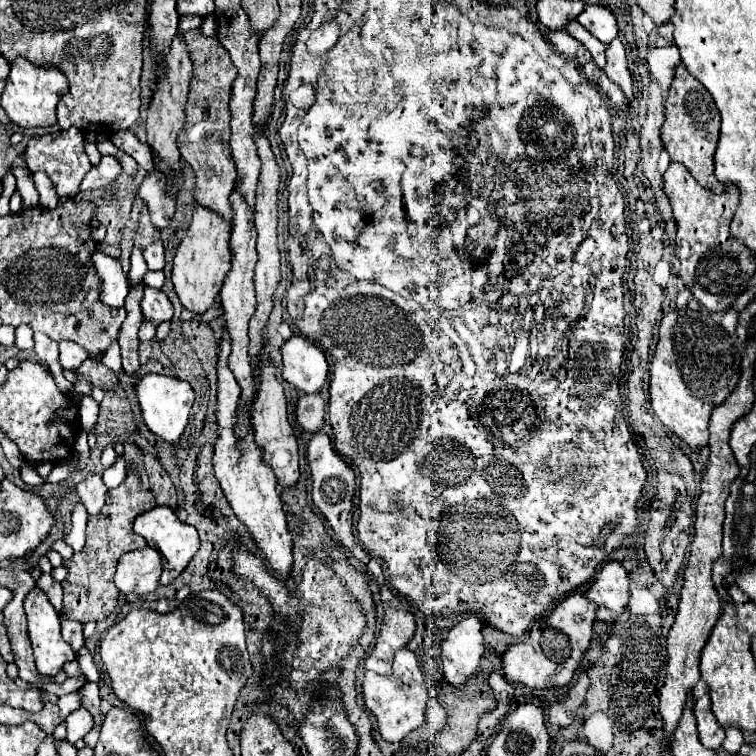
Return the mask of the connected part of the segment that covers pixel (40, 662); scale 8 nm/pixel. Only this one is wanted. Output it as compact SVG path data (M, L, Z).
M33 589L25 599L25 613L29 621L29 639L35 653L37 671L43 675L61 673L67 661L73 661L77 655L69 643L61 637L61 621L47 595L41 589Z

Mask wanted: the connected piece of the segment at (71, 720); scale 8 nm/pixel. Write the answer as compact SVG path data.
M79 707L73 713L69 713L69 717L65 719L65 725L67 725L65 741L75 745L77 741L81 741L85 737L85 733L91 731L93 717L89 717L89 711L85 707Z

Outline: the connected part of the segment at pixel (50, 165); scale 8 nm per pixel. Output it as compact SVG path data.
M67 129L67 131L53 133L53 135L35 137L29 141L23 157L25 157L29 171L33 171L33 173L43 171L49 175L49 179L53 181L61 199L71 197L79 191L79 185L89 169L89 159L87 159L87 153L83 149L83 133L79 129Z

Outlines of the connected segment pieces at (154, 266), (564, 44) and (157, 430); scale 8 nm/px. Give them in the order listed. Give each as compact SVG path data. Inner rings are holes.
M155 241L155 243L151 243L149 247L145 247L143 255L145 255L147 267L149 267L151 271L163 269L163 265L165 265L165 255L163 255L163 243L161 243L161 241Z
M561 29L561 31L549 31L547 39L551 41L551 45L559 53L563 53L569 59L573 59L577 65L585 65L585 61L591 59L589 51L577 39L573 39L565 29Z
M147 373L145 377L141 377L135 385L135 395L141 407L141 415L143 415L143 423L147 425L149 431L153 431L155 435L159 435L161 439L175 443L179 441L187 419L189 419L189 409L193 405L193 389L187 381L181 381L177 377L167 377L167 375L157 375L157 373Z

